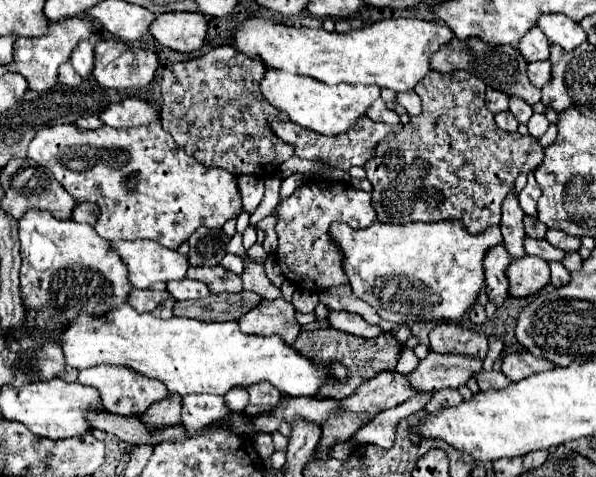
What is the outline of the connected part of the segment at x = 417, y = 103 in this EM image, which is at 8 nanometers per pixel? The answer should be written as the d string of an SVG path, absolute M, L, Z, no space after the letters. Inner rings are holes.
M403 92L403 94L397 94L397 102L407 110L409 116L417 116L421 114L421 100L415 92Z

